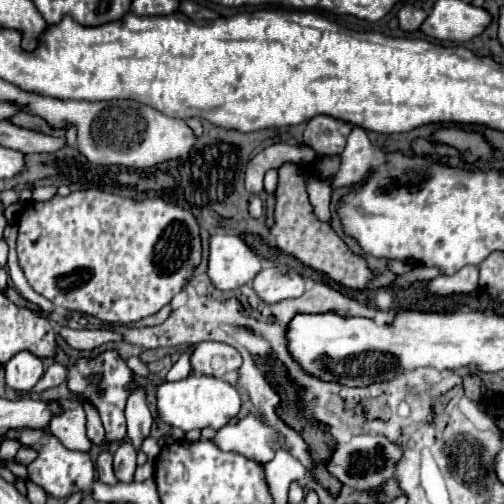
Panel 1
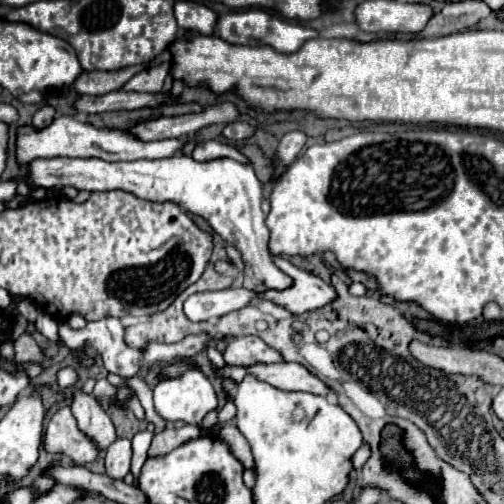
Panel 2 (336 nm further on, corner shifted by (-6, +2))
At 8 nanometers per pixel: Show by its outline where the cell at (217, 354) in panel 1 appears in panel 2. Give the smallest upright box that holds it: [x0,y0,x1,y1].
[224,337,280,365]

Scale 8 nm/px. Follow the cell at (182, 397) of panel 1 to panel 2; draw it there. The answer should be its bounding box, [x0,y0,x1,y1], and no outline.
[154,369,218,425]

